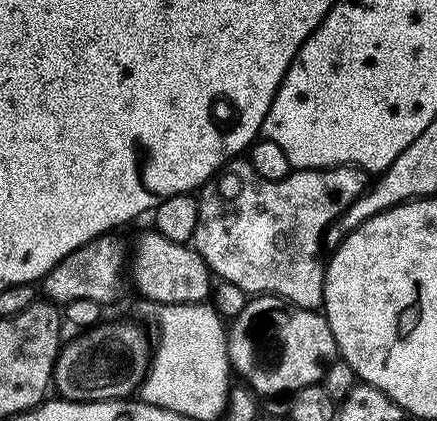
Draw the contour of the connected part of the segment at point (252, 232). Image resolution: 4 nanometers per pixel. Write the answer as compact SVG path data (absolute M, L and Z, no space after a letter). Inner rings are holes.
M234 159L230 161L229 164L226 165L220 173L217 174L214 180L209 181L200 190L198 200L198 227L191 242L192 248L196 249L199 256L201 256L202 259L208 263L209 269L213 272L214 278L221 280L222 277L222 279L225 280L227 284L234 285L234 287L237 288L239 292L249 293L245 295L248 295L250 298L282 297L283 300L289 302L290 305L298 305L300 309L311 309L314 311L320 310L325 304L325 270L327 268L327 261L326 258L321 258L321 249L323 250L323 246L326 244L326 233L330 228L332 228L334 224L336 224L337 221L340 221L344 213L347 212L347 210L351 208L351 206L365 194L367 190L367 184L365 184L365 181L367 181L366 174L362 173L360 169L355 169L352 167L342 167L340 169L302 169L300 171L294 171L290 173L289 177L287 179L283 179L282 181L268 181L267 179L263 179L261 176L259 176L258 173L254 171L254 169L251 167L251 163L247 159Z

